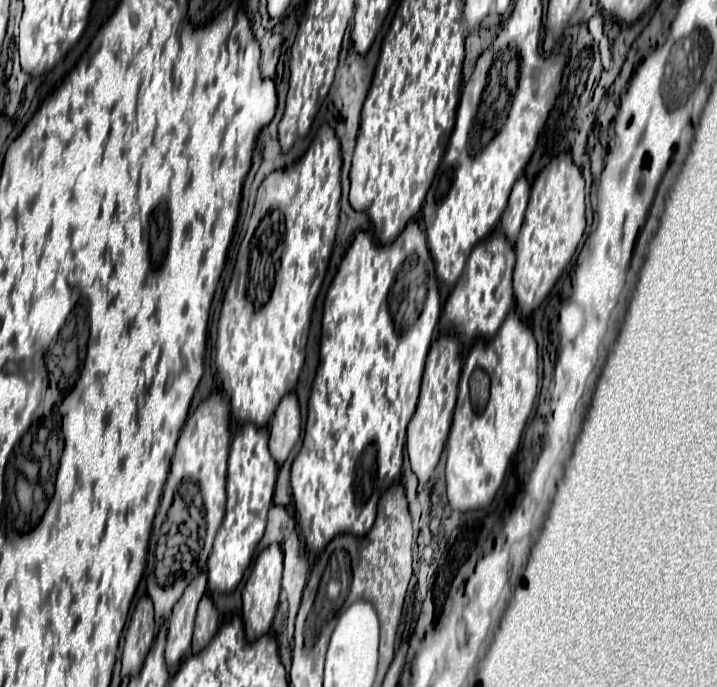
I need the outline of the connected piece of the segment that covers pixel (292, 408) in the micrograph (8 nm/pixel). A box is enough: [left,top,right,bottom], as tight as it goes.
[269,394,301,466]

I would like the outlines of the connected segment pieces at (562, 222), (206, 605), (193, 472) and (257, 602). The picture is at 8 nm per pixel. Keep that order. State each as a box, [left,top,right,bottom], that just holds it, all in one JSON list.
[[513,152,585,316],[193,596,219,652],[147,394,229,626],[243,544,283,640]]

